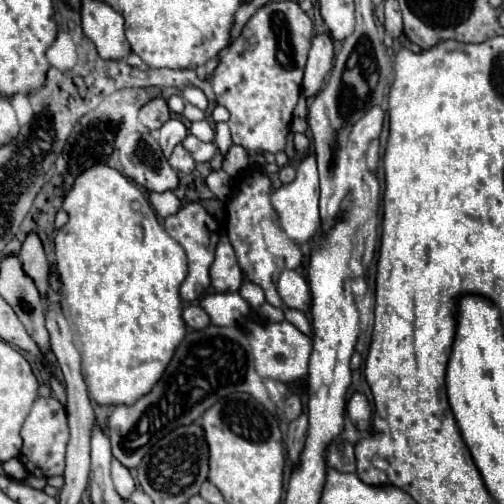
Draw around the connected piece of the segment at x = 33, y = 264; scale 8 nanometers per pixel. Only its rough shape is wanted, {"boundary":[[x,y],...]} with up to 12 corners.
{"boundary":[[36,233],[18,253],[40,295],[48,289],[48,259]]}

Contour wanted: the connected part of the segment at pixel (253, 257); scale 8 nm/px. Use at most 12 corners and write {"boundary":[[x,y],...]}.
{"boundary":[[248,169],[228,203],[228,237],[246,279],[282,307],[284,259],[266,249],[268,175]]}

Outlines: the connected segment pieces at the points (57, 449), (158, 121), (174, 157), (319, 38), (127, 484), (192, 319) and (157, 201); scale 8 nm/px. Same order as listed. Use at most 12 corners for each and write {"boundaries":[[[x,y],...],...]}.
{"boundaries":[[[38,397],[20,431],[36,477],[64,473],[68,425],[54,397]],[[162,97],[146,103],[138,121],[150,131],[170,119],[170,109]],[[176,145],[168,161],[182,173],[194,171],[194,159]],[[332,37],[312,39],[302,93],[320,91],[334,59]],[[112,459],[112,481],[122,499],[136,489],[130,469]],[[196,303],[184,307],[182,319],[192,329],[210,325],[208,313]],[[172,191],[150,193],[160,217],[176,215],[180,201]]]}

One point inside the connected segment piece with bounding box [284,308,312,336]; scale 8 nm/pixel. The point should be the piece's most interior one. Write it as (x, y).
(297, 318)

